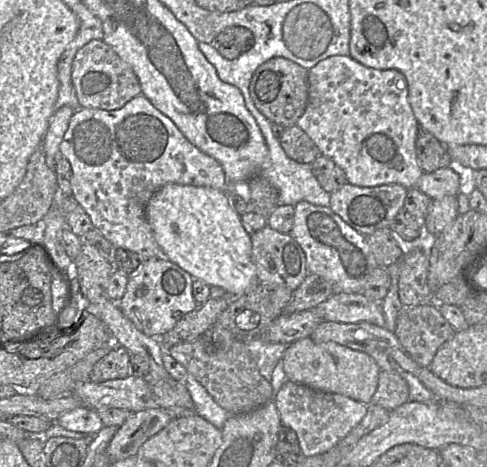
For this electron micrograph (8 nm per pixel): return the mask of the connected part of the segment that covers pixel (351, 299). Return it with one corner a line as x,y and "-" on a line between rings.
361,293
333,294
314,308
323,321
342,323
369,322
384,326
385,318
380,303
368,299

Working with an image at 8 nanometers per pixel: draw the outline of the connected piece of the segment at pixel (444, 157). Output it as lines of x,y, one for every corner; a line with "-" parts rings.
421,128
416,137
415,148
417,161
424,172
434,172
452,163
447,146

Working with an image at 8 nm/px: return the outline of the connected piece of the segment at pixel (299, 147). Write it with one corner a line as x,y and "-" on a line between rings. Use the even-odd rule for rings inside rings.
297,125
285,128
279,140
286,155
298,163
311,164
320,155
315,143

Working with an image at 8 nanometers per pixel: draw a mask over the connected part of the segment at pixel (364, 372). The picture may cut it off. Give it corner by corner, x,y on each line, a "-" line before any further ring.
310,337
290,344
283,356
283,368
288,380
316,390
342,394
369,405
376,392
380,368
365,352
336,342
315,342

